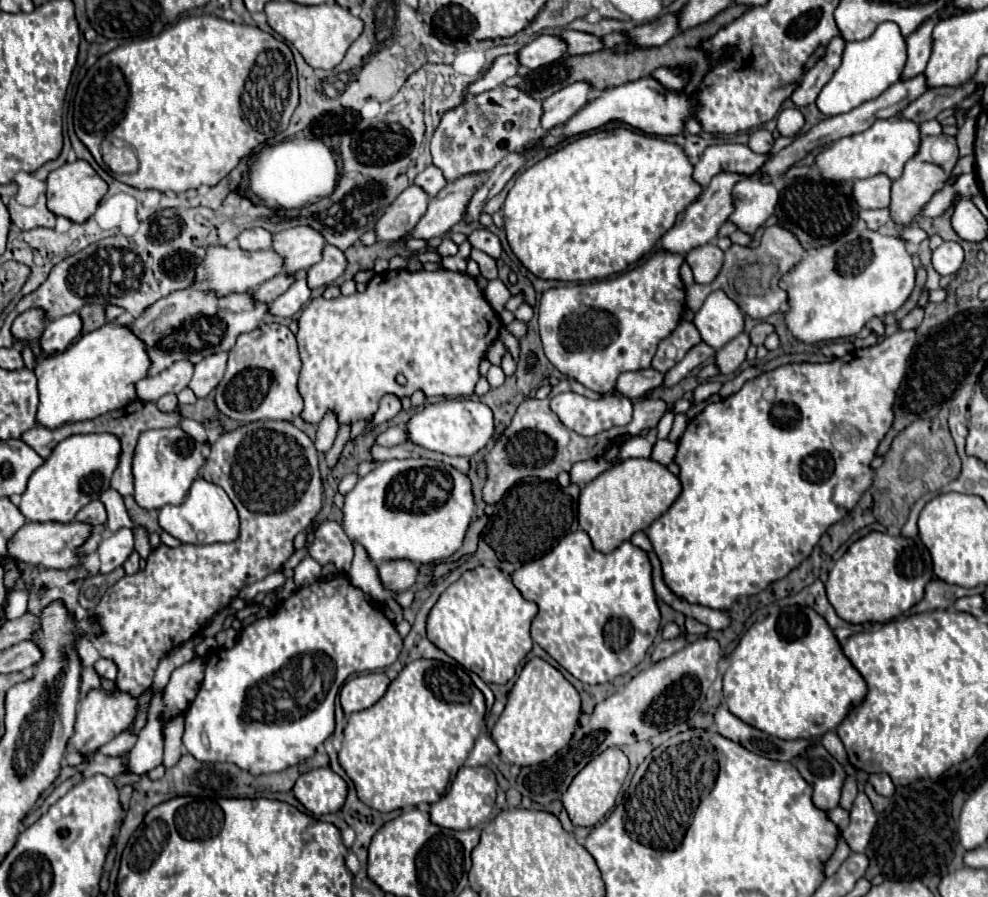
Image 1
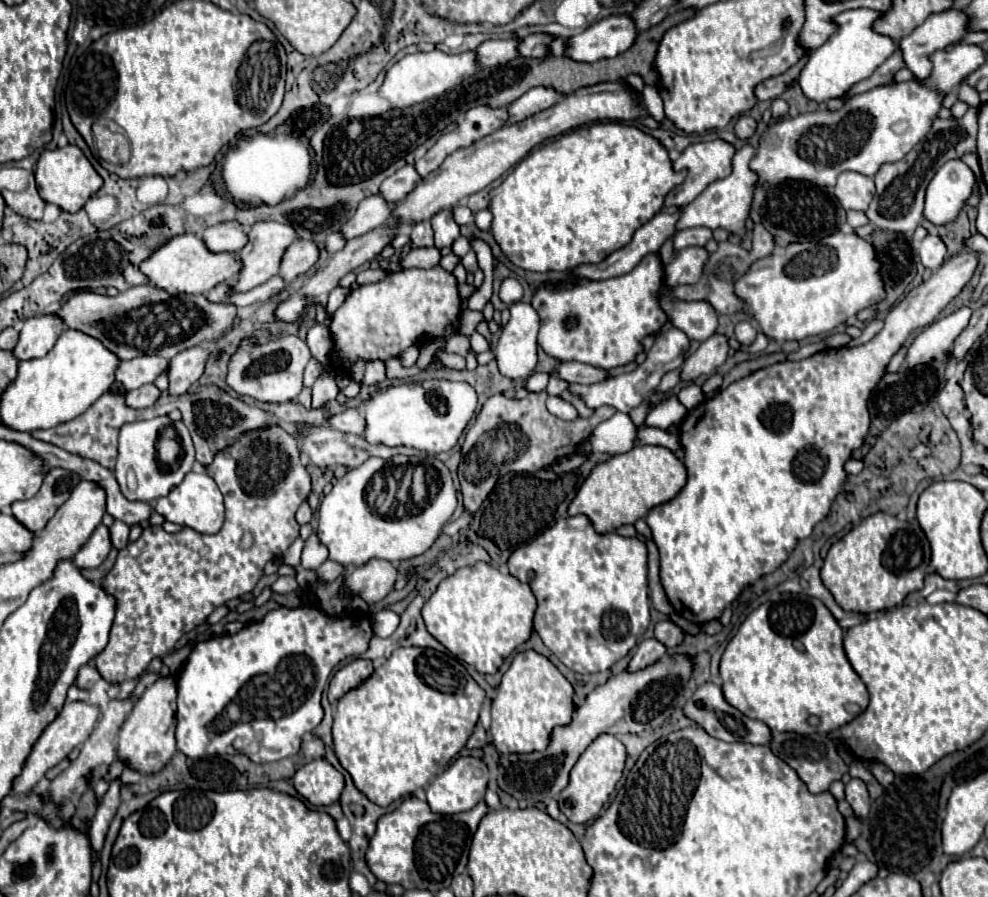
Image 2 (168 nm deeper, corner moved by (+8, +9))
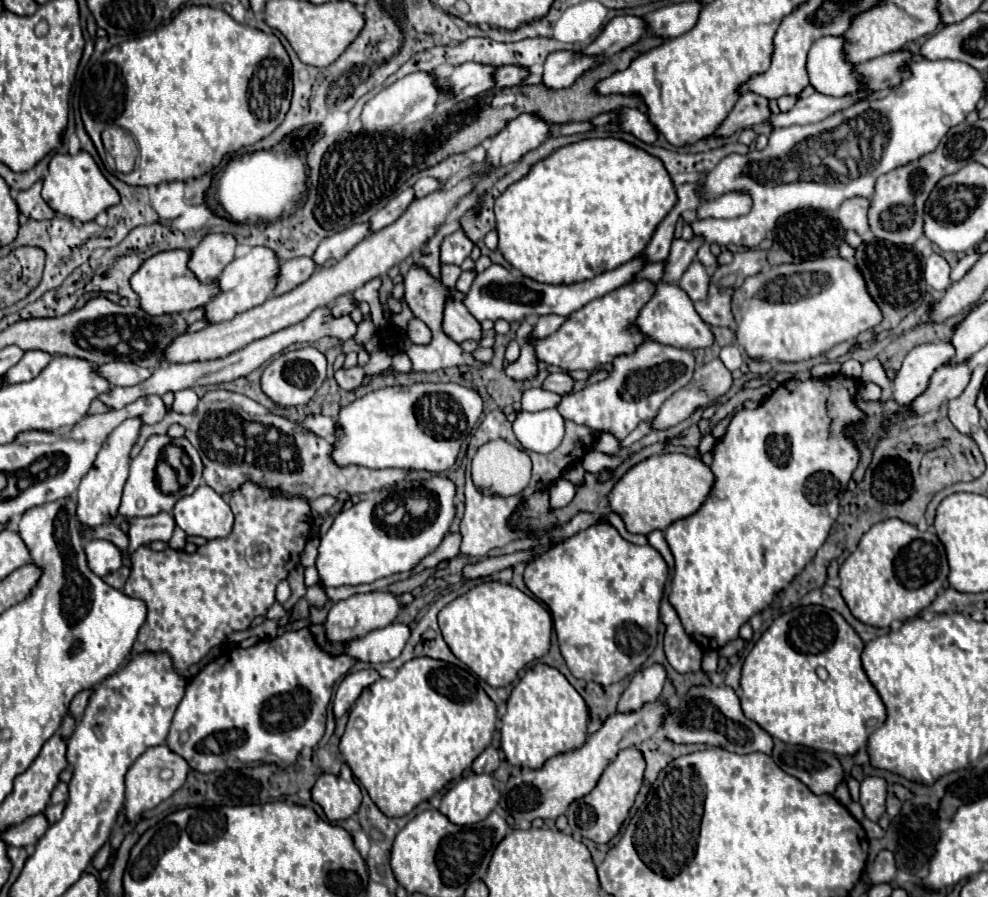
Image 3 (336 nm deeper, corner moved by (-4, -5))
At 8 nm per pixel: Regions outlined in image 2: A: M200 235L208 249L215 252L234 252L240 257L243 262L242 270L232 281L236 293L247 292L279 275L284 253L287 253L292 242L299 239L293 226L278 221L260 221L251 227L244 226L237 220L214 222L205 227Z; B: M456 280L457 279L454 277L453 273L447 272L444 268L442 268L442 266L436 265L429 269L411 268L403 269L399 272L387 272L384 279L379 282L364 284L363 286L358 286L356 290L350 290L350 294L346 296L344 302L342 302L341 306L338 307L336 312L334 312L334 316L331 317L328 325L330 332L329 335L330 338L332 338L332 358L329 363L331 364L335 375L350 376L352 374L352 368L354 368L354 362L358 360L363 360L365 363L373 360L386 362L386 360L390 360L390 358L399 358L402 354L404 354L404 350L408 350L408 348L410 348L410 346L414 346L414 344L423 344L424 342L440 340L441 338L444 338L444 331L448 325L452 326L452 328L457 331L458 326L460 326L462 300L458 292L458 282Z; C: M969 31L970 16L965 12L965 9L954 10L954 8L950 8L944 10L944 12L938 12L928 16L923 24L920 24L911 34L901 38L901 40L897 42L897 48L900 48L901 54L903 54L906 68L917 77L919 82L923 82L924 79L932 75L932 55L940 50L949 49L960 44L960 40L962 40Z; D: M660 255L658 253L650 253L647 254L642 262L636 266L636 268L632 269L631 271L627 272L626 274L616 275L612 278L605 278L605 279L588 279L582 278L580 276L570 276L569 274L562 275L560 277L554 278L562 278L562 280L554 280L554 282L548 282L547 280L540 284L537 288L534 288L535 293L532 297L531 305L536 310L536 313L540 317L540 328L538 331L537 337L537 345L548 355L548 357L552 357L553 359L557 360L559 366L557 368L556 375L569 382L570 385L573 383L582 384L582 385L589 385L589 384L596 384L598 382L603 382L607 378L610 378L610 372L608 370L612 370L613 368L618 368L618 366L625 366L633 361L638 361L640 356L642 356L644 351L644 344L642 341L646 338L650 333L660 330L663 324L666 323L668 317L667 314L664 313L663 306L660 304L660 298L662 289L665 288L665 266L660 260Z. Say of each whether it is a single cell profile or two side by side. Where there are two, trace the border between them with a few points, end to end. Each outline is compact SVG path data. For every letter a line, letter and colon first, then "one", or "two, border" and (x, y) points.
A: two, border (249, 227), (247, 230), (247, 243), (237, 253)
B: one
C: one
D: two, border (559, 363), (569, 360), (580, 361), (607, 370)

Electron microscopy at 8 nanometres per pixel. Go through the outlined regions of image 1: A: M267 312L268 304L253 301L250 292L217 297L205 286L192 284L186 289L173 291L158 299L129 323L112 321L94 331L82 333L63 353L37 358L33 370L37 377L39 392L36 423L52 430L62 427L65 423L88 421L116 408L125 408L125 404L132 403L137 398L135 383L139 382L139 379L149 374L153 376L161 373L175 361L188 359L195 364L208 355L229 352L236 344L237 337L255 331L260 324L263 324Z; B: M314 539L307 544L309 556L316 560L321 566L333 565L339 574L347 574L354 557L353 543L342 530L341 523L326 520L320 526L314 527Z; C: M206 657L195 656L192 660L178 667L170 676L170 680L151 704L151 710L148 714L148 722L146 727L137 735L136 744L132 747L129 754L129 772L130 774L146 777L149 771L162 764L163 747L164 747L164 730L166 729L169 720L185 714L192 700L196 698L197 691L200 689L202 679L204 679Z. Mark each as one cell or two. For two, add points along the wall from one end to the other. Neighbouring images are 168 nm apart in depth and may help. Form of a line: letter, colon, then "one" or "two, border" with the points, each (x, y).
A: two, border (124, 325), (143, 344), (150, 363), (147, 369), (148, 374)
B: one
C: two, border (161, 694), (162, 712), (160, 719), (163, 730)

